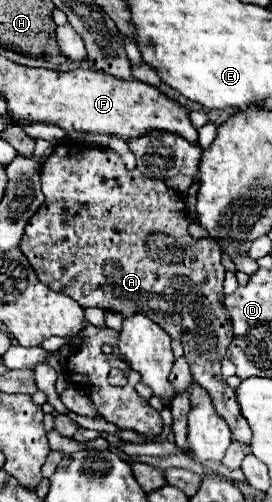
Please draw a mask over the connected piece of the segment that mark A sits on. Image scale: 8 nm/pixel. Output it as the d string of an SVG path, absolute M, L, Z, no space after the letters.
M64 142L64 144L58 144L52 152L50 158L46 158L42 162L42 172L40 172L40 182L42 182L42 192L46 196L44 204L38 208L36 216L32 216L32 220L28 220L28 228L24 228L24 240L20 240L20 250L24 252L24 256L28 258L28 262L32 264L32 268L36 270L38 278L50 286L52 290L56 292L62 292L66 296L70 296L72 300L76 300L80 306L96 306L96 308L102 308L102 310L108 310L108 312L118 312L122 316L132 316L136 312L148 316L150 320L154 320L156 324L160 324L168 334L170 338L176 338L182 342L184 346L184 358L188 360L190 364L190 372L194 376L194 380L208 390L208 394L212 396L212 402L214 402L214 408L216 412L228 422L230 430L232 430L232 438L242 442L242 448L244 452L248 454L250 452L250 428L248 428L248 422L244 420L242 412L240 412L240 406L236 404L236 392L234 388L230 388L226 384L226 380L222 378L220 374L220 362L226 354L226 348L228 344L232 342L232 324L230 324L230 316L228 316L228 310L224 308L224 290L222 290L222 282L224 282L224 266L220 262L220 246L216 244L216 240L212 238L200 238L200 240L194 240L188 232L188 218L186 218L186 204L184 204L184 198L178 190L172 190L168 188L162 180L150 180L146 178L140 170L128 170L124 160L110 148L88 148L86 144L78 144L78 142Z

